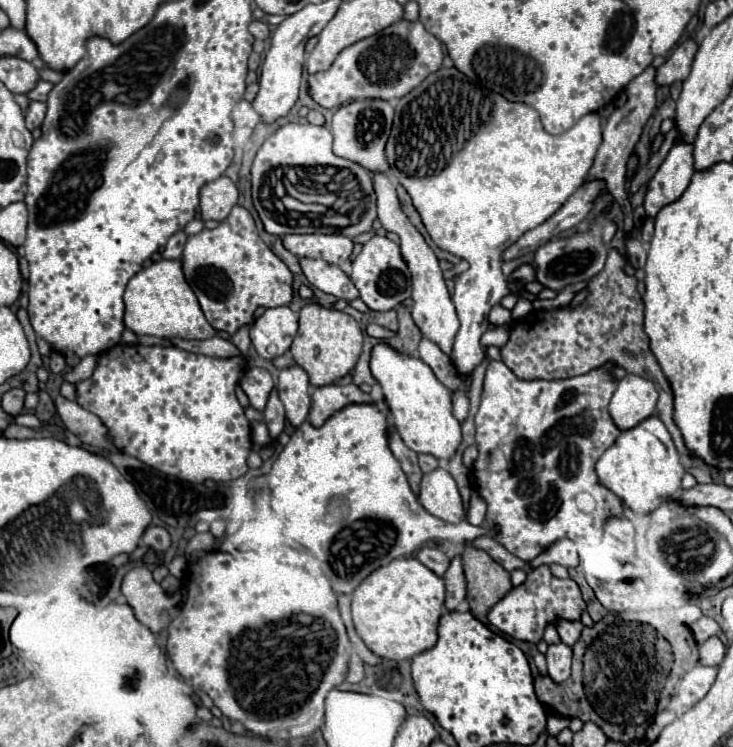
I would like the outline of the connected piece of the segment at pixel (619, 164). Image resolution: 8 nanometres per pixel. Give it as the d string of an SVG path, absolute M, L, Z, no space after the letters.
M650 65L646 67L638 77L634 77L628 85L626 85L626 95L628 95L628 101L618 107L606 121L606 127L604 127L604 139L602 139L602 145L598 149L598 155L596 155L596 161L588 173L588 179L604 179L606 185L608 185L608 191L610 195L618 201L618 205L622 207L622 211L630 217L632 213L632 207L628 203L628 197L626 197L626 189L624 189L624 177L626 177L626 163L630 159L630 153L636 145L636 141L640 139L640 133L648 121L648 117L652 115L654 107L656 107L656 83L654 83L654 75L656 75L656 69Z

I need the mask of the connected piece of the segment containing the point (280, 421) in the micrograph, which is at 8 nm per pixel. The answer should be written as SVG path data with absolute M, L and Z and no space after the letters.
M276 387L272 389L270 397L268 397L268 403L266 403L266 409L262 411L264 415L264 423L266 427L270 429L270 435L272 439L276 439L282 429L284 429L284 421L286 421L286 413L284 413L284 407L282 407L282 401L278 399L278 391Z

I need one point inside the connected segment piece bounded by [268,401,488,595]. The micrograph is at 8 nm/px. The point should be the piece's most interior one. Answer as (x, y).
(343, 494)

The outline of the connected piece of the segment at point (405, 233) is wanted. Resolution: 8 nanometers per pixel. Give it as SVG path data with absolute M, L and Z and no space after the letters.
M386 173L374 175L374 189L378 195L378 219L386 231L392 231L400 237L400 251L402 251L402 257L408 263L410 273L412 273L412 299L414 299L412 319L426 339L434 341L446 355L450 355L452 345L454 345L454 337L460 329L460 323L458 323L456 309L454 309L454 303L450 299L450 293L446 289L438 259L436 259L434 251L428 247L428 243L424 241L424 237L418 233L418 229L402 213L398 197L396 197L396 189L394 189L394 185Z

